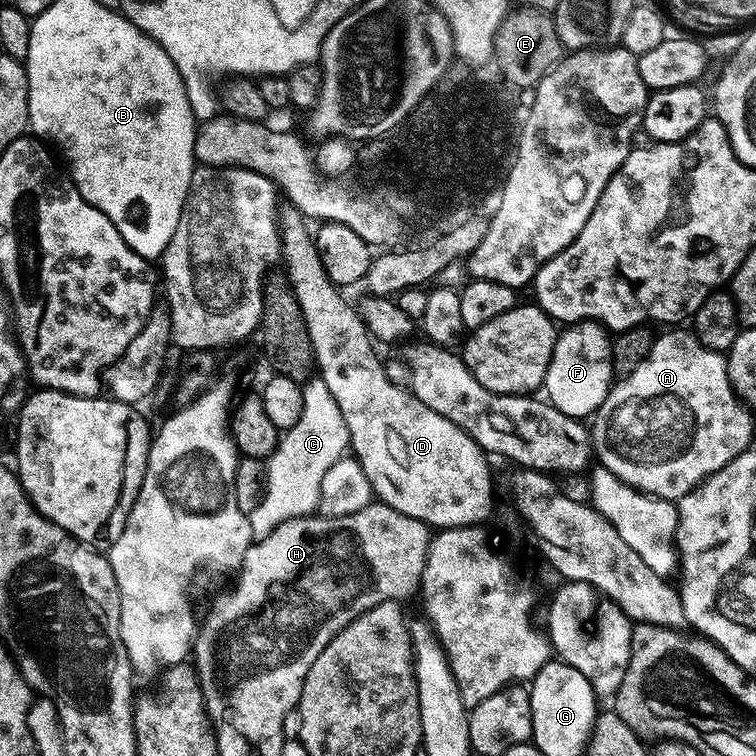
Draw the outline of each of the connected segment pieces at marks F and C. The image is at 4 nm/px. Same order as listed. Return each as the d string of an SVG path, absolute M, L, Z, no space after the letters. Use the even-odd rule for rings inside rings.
M590 320L567 325L557 335L552 361L542 385L543 391L548 391L548 403L567 416L588 418L602 406L613 383L612 340L604 325Z
M314 376L303 386L302 415L290 429L287 429L277 441L275 450L267 457L265 463L264 491L261 493L260 503L249 513L252 537L256 540L266 538L282 522L292 517L308 516L319 509L323 475L334 462L341 459L349 449L349 431L342 417L342 410L338 410L338 404L334 396L327 389L323 379Z

